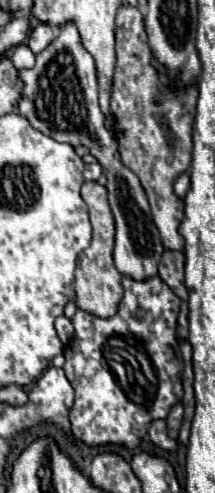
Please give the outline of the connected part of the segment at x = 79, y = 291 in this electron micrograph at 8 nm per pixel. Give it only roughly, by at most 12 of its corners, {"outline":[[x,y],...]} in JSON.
{"outline":[[85,182],[93,240],[75,270],[77,308],[111,318],[123,298],[107,188]]}

